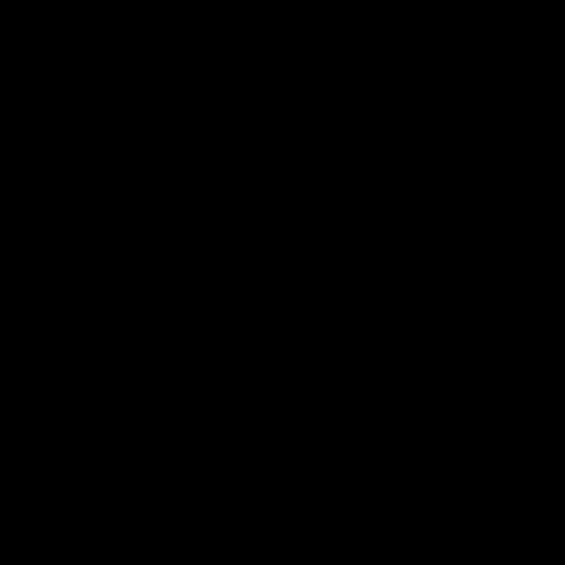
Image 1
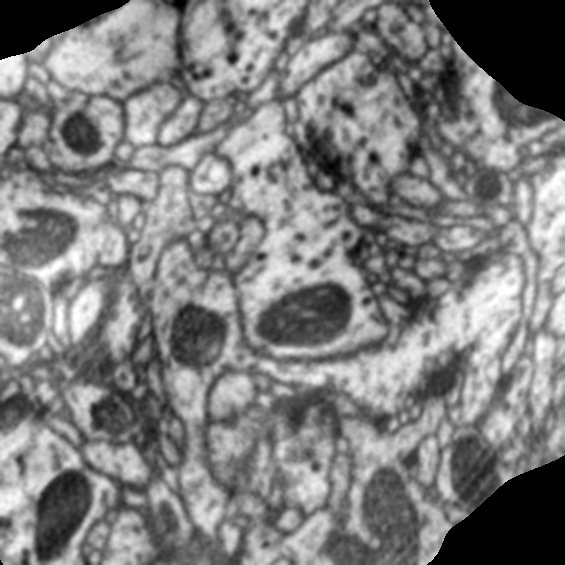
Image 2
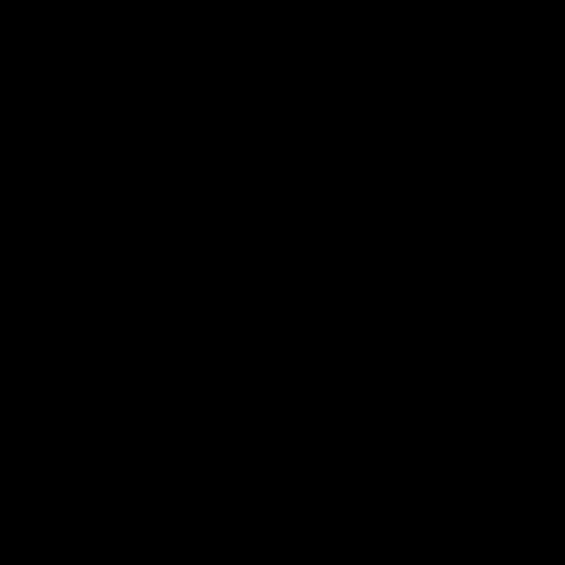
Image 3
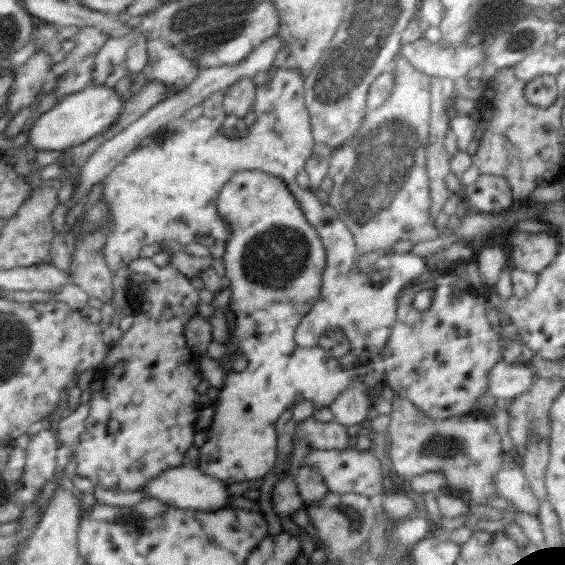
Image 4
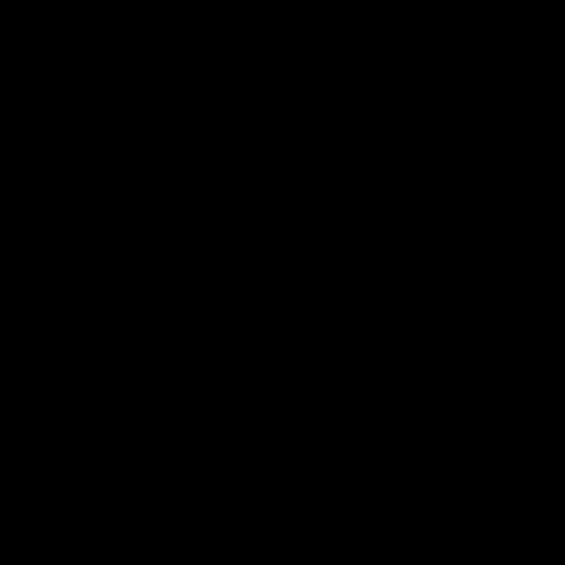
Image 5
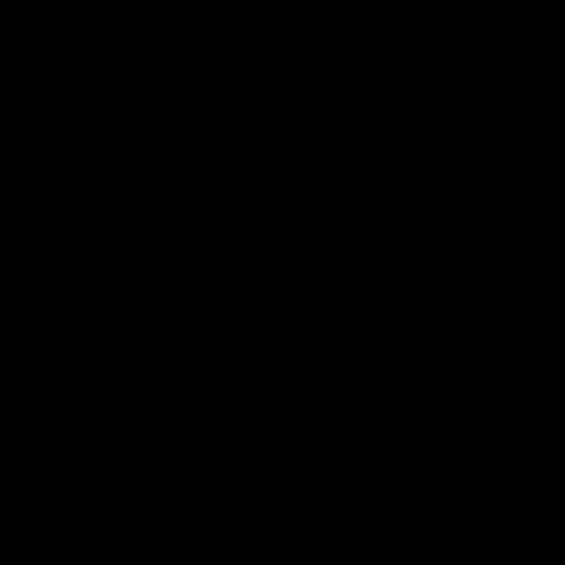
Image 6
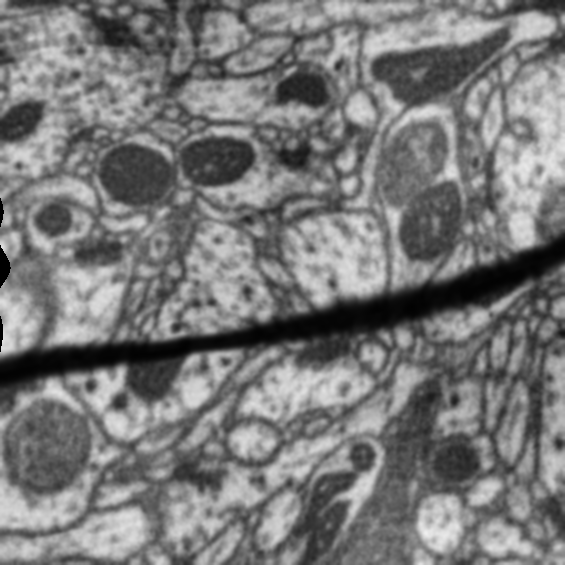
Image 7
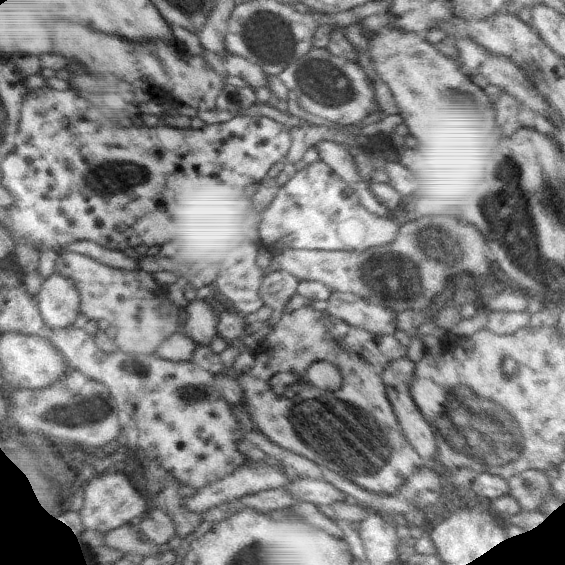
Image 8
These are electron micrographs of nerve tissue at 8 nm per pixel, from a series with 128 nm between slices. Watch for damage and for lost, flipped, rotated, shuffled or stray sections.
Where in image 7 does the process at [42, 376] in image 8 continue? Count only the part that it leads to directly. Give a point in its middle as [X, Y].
[278, 520]

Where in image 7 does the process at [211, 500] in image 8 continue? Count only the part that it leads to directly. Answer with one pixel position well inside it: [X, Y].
[499, 345]

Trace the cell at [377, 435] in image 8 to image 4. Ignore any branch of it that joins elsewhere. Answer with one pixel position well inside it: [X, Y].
[441, 359]

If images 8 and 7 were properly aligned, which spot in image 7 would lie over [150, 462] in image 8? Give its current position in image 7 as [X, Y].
[439, 453]

